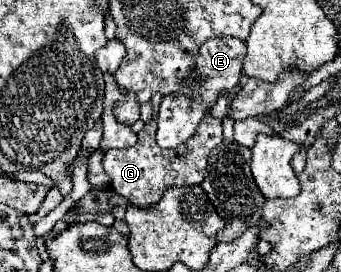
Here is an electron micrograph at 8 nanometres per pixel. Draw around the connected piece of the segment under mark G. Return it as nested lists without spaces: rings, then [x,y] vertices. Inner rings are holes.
[[[154,95],[150,99],[153,108],[153,119],[144,125],[144,129],[138,133],[138,141],[134,147],[128,149],[108,149],[104,153],[104,171],[110,177],[112,189],[128,199],[128,203],[136,207],[152,207],[160,201],[162,193],[170,185],[200,185],[206,175],[206,159],[214,147],[222,143],[222,121],[206,115],[202,123],[196,129],[196,135],[192,135],[186,143],[182,143],[176,149],[160,149],[156,143],[156,119],[160,106],[160,95]]]

